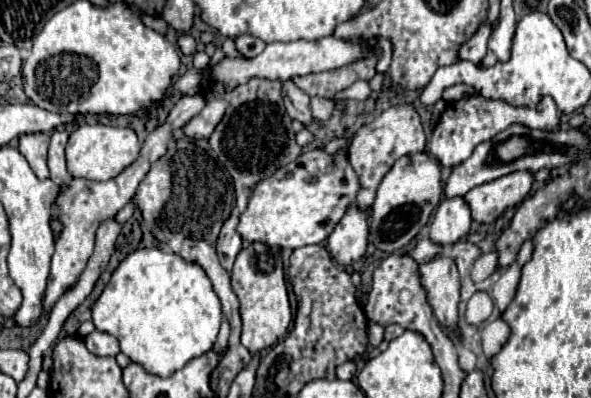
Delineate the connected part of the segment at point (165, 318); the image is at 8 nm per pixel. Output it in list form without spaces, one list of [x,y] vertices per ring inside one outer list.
[[[144,248],[128,254],[120,262],[116,272],[112,274],[112,280],[108,282],[108,286],[92,308],[92,320],[96,330],[108,332],[118,338],[120,350],[132,362],[140,364],[146,372],[154,376],[166,378],[176,370],[182,370],[190,360],[212,350],[222,324],[222,310],[208,276],[198,264],[188,264],[174,252],[164,252],[160,248]]]

